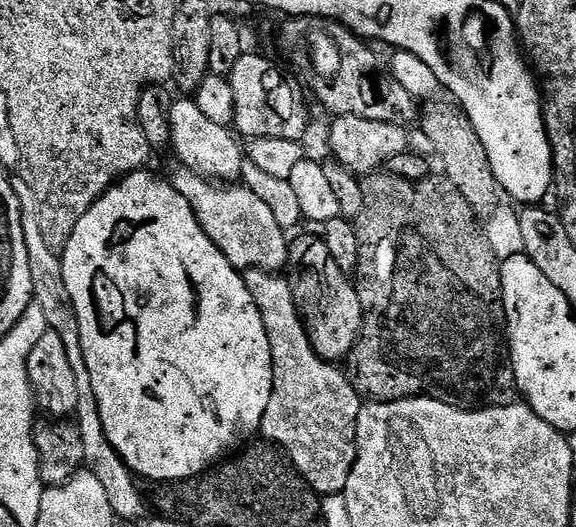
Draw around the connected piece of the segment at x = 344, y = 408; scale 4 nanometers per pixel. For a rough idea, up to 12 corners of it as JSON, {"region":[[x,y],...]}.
{"region":[[245,277],[269,336],[262,437],[342,494],[361,395],[317,356],[290,281]]}

